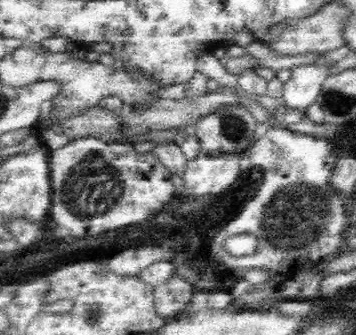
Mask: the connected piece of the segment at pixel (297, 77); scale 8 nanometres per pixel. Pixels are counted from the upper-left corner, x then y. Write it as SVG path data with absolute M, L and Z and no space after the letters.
M317 61L313 65L295 65L284 83L283 101L288 108L304 108L316 101L320 85L333 73L335 64Z

